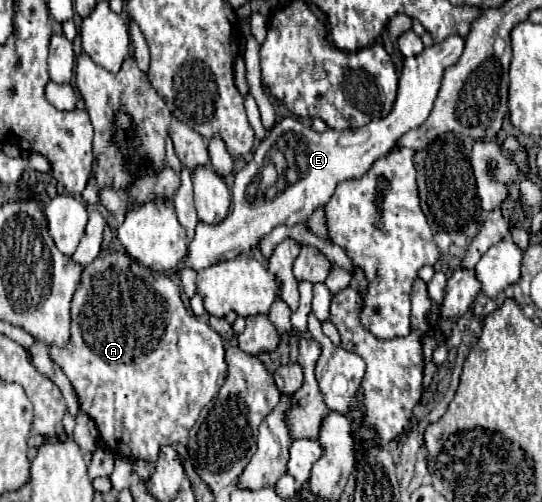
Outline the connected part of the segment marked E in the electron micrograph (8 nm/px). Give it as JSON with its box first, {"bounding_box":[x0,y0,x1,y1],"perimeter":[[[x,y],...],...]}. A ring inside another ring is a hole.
{"bounding_box":[180,36,464,272],"perimeter":[[[450,36],[440,44],[424,48],[412,58],[406,58],[398,82],[398,98],[394,102],[392,112],[386,118],[368,122],[362,128],[330,128],[320,134],[294,116],[282,118],[266,134],[266,140],[262,140],[262,144],[256,148],[252,162],[236,174],[232,186],[232,210],[226,220],[216,226],[204,222],[196,226],[196,234],[188,244],[188,252],[180,268],[192,268],[198,272],[216,262],[236,258],[236,254],[250,254],[252,248],[258,248],[260,240],[270,234],[276,226],[294,226],[306,222],[316,208],[322,208],[328,202],[340,182],[348,178],[360,178],[378,158],[382,158],[394,148],[394,142],[402,134],[420,126],[430,116],[444,70],[458,62],[462,50],[464,38]],[[268,158],[274,166],[274,178],[270,174],[270,186],[260,188],[262,170]]]}

